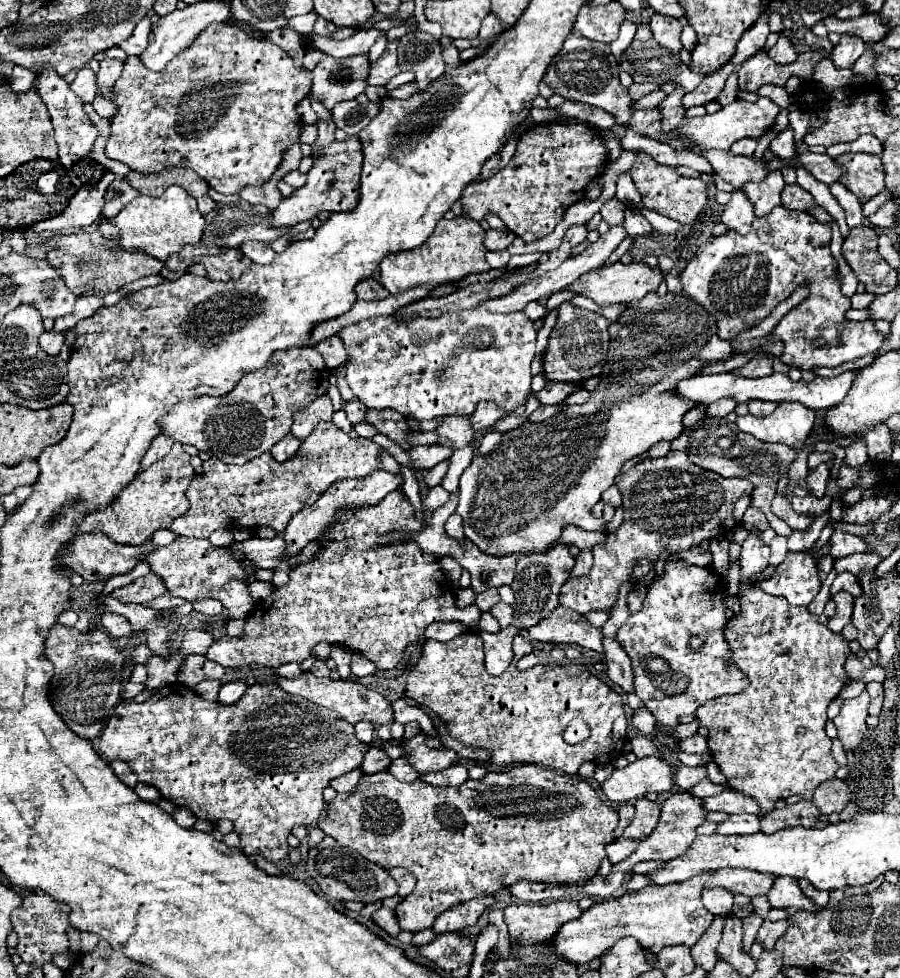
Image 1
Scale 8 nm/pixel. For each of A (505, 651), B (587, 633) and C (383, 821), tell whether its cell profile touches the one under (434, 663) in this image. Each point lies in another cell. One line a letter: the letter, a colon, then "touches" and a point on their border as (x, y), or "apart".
A: touches (484, 656)
B: touches (529, 638)
C: touches (536, 764)

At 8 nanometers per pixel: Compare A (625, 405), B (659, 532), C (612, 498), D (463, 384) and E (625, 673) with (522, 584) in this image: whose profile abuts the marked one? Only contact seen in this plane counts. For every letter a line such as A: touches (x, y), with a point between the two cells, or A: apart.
A: touches (538, 552)
B: touches (560, 589)
C: apart
D: apart
E: apart

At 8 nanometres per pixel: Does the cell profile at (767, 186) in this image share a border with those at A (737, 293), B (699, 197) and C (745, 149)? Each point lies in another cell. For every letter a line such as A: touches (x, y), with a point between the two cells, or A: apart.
A: touches (769, 212)
B: apart
C: apart

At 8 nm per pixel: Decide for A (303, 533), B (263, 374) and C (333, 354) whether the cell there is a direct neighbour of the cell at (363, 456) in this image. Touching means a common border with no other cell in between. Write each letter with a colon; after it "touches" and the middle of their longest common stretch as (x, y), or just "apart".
A: touches (336, 481)
B: touches (237, 464)
C: apart

